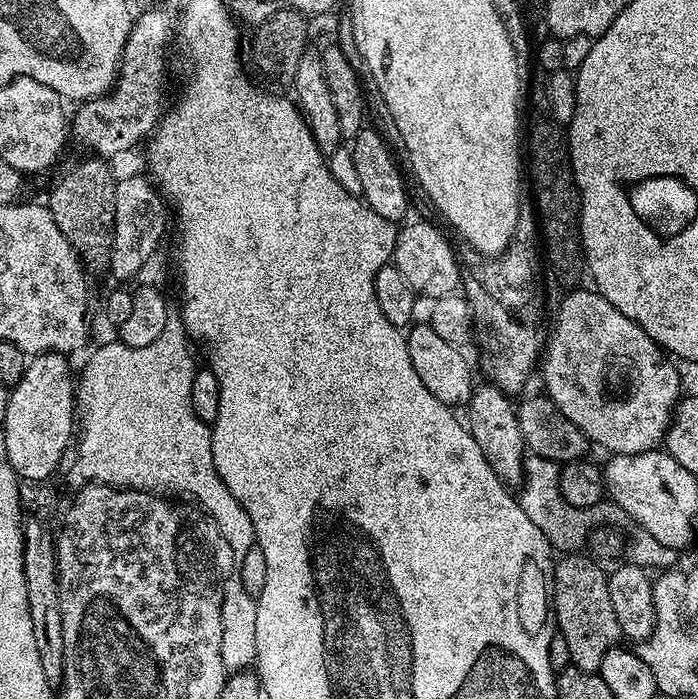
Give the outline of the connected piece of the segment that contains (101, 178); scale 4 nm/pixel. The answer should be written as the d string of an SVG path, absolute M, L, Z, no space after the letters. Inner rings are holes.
M88 158L81 164L73 166L69 172L64 172L56 180L52 193L46 199L46 207L58 222L58 230L70 242L70 246L80 257L89 273L108 272L112 235L114 234L114 190L117 177L107 168L100 158Z

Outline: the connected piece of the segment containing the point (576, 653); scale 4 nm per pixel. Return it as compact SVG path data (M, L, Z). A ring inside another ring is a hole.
M564 554L555 561L552 570L552 611L558 635L566 638L570 646L571 667L583 672L599 673L602 658L621 643L618 617L610 603L610 590L605 569L600 569L592 560L580 556L584 554Z

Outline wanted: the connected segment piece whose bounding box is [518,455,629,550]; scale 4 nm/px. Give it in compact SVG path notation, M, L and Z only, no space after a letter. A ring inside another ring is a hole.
M529 455L524 462L524 478L518 488L518 499L522 510L530 517L530 522L546 534L546 538L556 550L580 550L584 539L593 535L592 524L600 524L603 520L609 520L612 524L629 523L626 510L622 506L611 502L595 504L593 508L575 508L562 498L562 490L558 486L560 477L560 464L554 460L547 460L541 456ZM520 491L520 492L519 492ZM564 548L564 549L560 549Z

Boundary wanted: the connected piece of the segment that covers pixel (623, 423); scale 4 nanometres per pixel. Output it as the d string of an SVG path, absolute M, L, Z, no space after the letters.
M569 291L556 312L556 329L550 332L542 356L543 391L547 399L554 401L558 410L562 410L562 414L566 414L566 418L570 418L570 422L574 422L574 426L578 426L578 430L582 430L593 445L601 444L608 454L621 456L659 449L682 396L677 365L659 344L654 343L650 334L642 330L642 326L630 322L622 310L614 310L614 306L610 306L610 302L606 302L599 292L580 291Z

